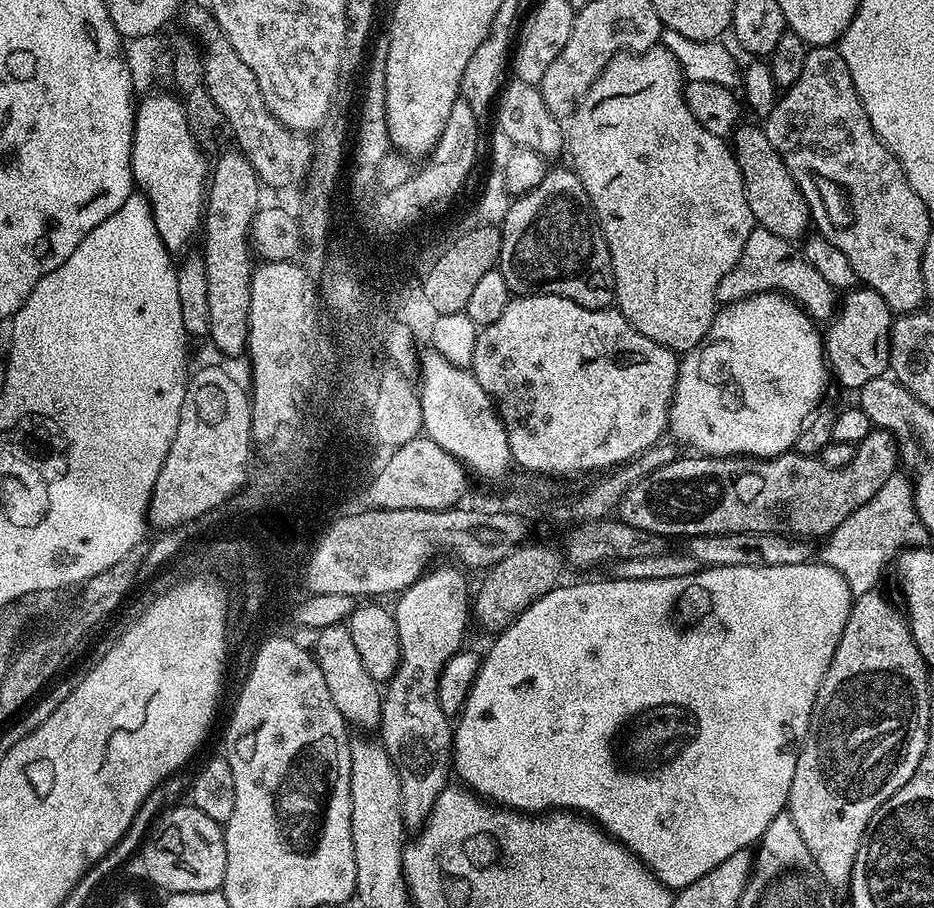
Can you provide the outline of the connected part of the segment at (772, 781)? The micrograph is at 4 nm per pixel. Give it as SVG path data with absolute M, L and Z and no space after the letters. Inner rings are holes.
M809 562L798 566L718 566L717 568L701 567L695 576L682 578L658 578L657 580L588 580L585 584L561 583L550 589L542 598L535 600L518 619L499 633L500 636L488 648L488 653L483 653L480 669L472 683L472 689L464 703L464 708L454 720L452 734L452 762L451 767L460 775L459 783L467 786L477 796L497 806L512 809L513 812L525 814L543 814L553 810L571 810L577 814L583 814L599 824L605 832L614 840L625 844L634 855L651 868L657 878L670 889L681 890L690 886L692 882L698 882L702 874L714 870L718 862L726 862L730 854L741 850L748 850L759 841L764 831L774 822L776 816L785 811L788 803L788 791L790 782L794 782L794 766L798 762L800 747L808 733L808 723L812 720L812 707L818 694L818 686L830 666L830 658L834 658L834 650L838 646L838 638L842 638L842 630L850 618L852 601L854 599L847 585L846 578L836 569L821 562ZM644 764L668 764L665 768L644 768Z

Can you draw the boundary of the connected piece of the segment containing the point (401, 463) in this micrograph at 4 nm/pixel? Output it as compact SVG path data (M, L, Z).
M417 438L406 442L391 453L392 457L380 468L380 473L369 482L360 496L359 507L421 508L422 510L443 510L454 508L461 503L468 488L470 473L459 460L455 460L438 442L427 438Z

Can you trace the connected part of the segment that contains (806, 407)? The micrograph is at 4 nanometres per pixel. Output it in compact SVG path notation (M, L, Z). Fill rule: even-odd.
M763 292L757 296L751 296L745 300L739 300L733 304L723 305L717 311L716 317L712 319L710 330L706 338L696 348L683 353L680 360L678 378L674 386L672 395L672 405L668 411L667 431L672 432L671 439L677 445L685 444L688 450L695 450L705 456L754 456L757 458L767 458L770 456L780 456L783 452L789 451L795 445L798 434L806 422L808 415L821 403L824 392L824 376L826 377L826 361L824 359L824 341L821 333L816 333L817 325L809 316L800 309L800 306L780 295L778 292Z

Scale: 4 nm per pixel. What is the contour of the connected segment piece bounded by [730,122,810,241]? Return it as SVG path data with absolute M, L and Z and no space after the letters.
M747 122L741 123L730 137L730 147L736 154L746 202L757 225L770 230L770 234L778 234L778 238L795 241L803 237L810 228L808 203L800 192L799 186L794 182L786 162L782 162L778 150L770 146L770 138L766 138L763 127L756 125L755 128Z

